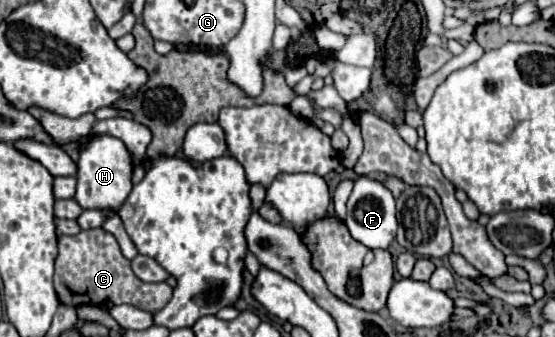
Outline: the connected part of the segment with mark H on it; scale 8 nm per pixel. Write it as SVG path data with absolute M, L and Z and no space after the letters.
M92 133L84 149L80 151L78 159L78 185L76 185L76 195L74 199L82 209L96 209L96 207L108 207L108 209L118 209L120 203L128 197L132 191L132 155L128 153L126 145L112 137L112 135L102 135L102 133Z

